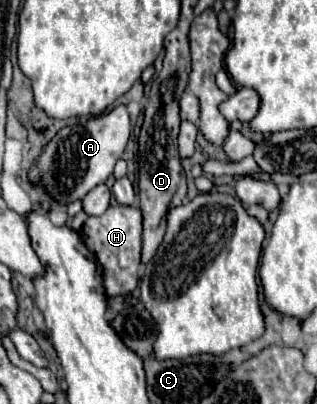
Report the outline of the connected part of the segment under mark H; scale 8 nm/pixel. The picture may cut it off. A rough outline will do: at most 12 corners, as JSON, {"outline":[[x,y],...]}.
{"outline":[[110,206],[82,238],[108,296],[138,286],[142,212]]}

